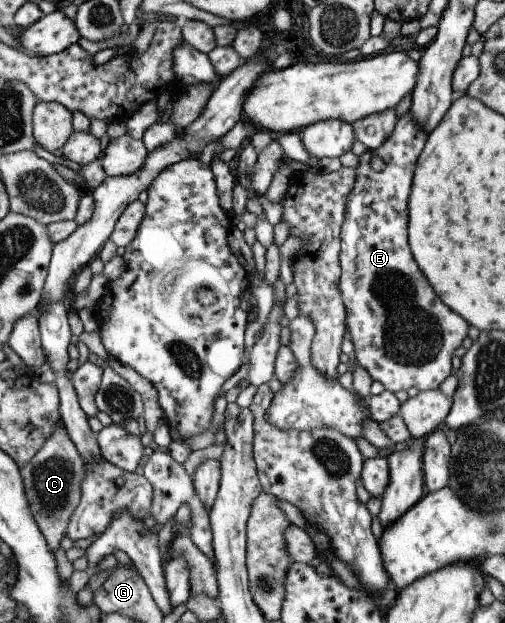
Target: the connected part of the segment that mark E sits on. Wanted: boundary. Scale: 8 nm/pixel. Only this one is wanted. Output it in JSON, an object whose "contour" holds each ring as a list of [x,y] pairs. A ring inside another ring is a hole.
{"contour":[[[406,111],[399,118],[395,119],[395,125],[388,138],[384,140],[378,148],[374,150],[366,149],[365,152],[358,157],[357,165],[353,168],[355,172],[355,179],[352,183],[351,191],[347,194],[345,202],[342,224],[339,228],[339,291],[342,299],[342,304],[345,308],[345,328],[346,337],[352,342],[355,362],[360,368],[366,370],[370,375],[371,380],[378,380],[386,391],[392,394],[397,390],[408,390],[410,386],[414,386],[419,391],[436,389],[437,386],[450,374],[450,360],[452,360],[452,352],[460,346],[460,342],[466,336],[468,330],[467,322],[458,316],[454,311],[451,311],[440,299],[436,296],[434,289],[426,280],[426,277],[420,272],[416,262],[412,258],[408,243],[407,243],[407,200],[409,195],[409,188],[411,185],[411,178],[413,175],[413,168],[415,167],[417,158],[423,149],[427,134],[420,128],[411,117],[411,112]],[[371,156],[378,156],[382,158],[386,164],[384,170],[381,172],[373,172],[368,166]]]}

